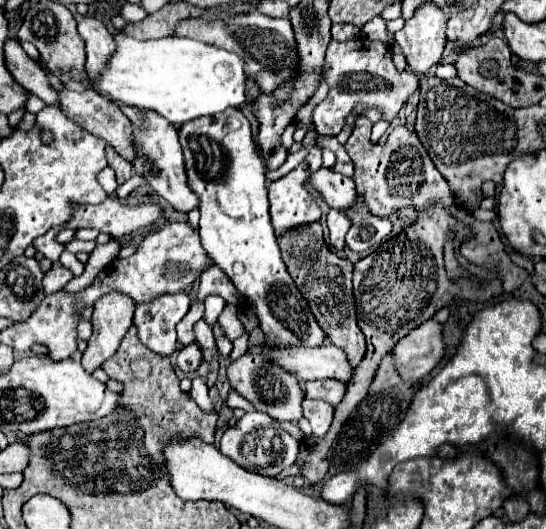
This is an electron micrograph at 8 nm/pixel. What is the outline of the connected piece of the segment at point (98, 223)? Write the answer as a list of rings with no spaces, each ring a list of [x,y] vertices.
[[[109,196],[105,202],[101,202],[97,206],[75,204],[73,214],[71,214],[73,218],[69,222],[65,222],[63,226],[75,228],[75,230],[93,228],[97,232],[113,234],[119,238],[119,234],[125,236],[125,234],[131,234],[135,230],[155,224],[157,218],[161,218],[161,214],[163,214],[163,210],[155,202],[127,206]]]

